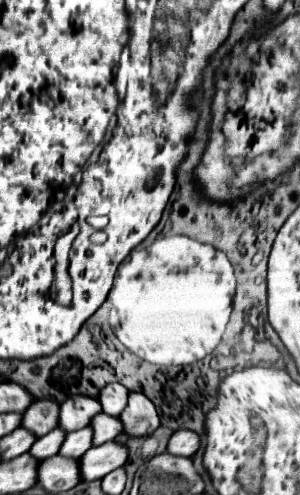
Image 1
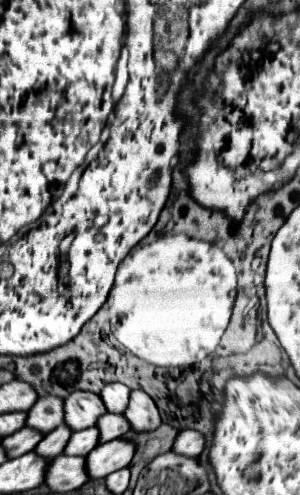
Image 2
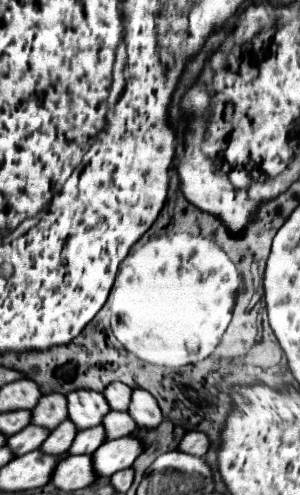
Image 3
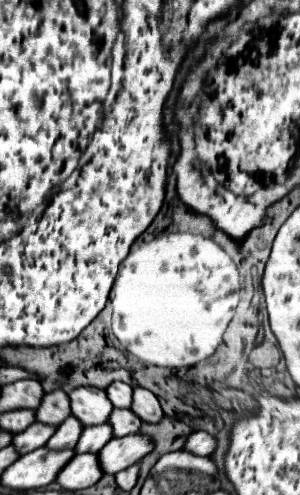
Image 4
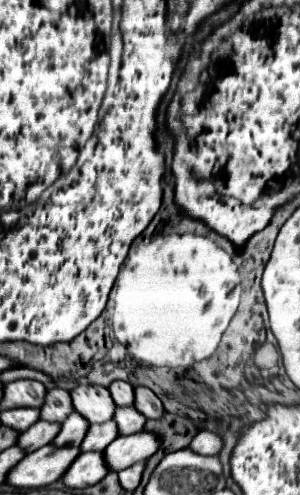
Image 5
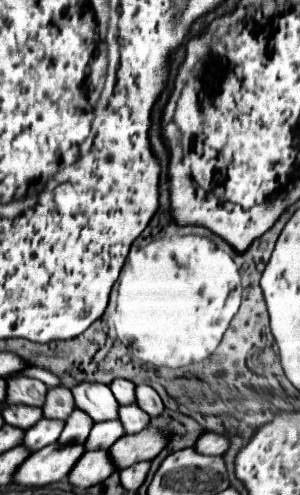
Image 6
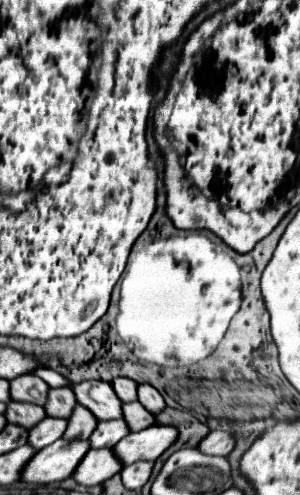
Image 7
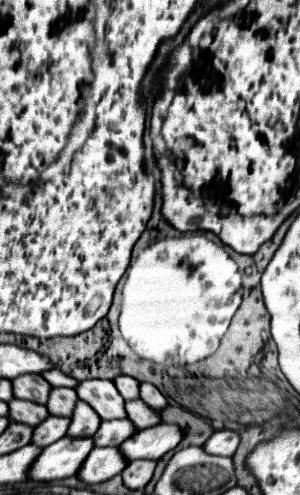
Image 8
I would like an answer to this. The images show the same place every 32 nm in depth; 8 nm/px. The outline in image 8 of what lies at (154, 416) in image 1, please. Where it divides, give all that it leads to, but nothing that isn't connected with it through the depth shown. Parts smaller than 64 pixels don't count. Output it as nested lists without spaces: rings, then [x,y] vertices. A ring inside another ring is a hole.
[[[148,382],[140,384],[140,398],[142,398],[148,406],[152,406],[154,410],[162,410],[162,408],[168,406],[166,396],[164,396],[154,384],[148,384]]]

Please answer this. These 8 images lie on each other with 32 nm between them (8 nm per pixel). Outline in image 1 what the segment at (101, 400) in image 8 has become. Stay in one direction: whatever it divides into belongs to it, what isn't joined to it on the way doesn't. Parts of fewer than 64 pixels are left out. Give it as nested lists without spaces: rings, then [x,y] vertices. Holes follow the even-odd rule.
[[[88,394],[70,396],[60,406],[60,428],[64,428],[66,432],[86,428],[90,426],[92,416],[100,412],[102,412],[100,400],[96,400],[94,396],[88,396]]]

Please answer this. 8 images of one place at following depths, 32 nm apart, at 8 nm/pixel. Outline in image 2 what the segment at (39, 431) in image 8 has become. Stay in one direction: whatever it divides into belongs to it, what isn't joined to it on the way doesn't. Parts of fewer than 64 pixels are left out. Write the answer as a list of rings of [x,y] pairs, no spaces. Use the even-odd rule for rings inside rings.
[[[24,426],[22,430],[14,432],[12,436],[6,436],[6,438],[2,440],[2,446],[6,448],[8,458],[18,458],[18,456],[22,456],[22,454],[26,454],[26,452],[32,452],[42,438],[44,438],[44,434],[36,432],[36,428]]]

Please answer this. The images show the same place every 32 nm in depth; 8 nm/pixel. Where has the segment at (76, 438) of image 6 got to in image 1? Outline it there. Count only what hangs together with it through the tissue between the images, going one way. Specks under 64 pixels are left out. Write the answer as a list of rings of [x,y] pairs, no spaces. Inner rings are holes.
[[[54,428],[52,432],[48,432],[48,436],[42,436],[36,440],[36,444],[30,448],[30,454],[38,460],[44,460],[48,456],[56,456],[60,450],[60,444],[64,442],[64,432],[62,428]]]

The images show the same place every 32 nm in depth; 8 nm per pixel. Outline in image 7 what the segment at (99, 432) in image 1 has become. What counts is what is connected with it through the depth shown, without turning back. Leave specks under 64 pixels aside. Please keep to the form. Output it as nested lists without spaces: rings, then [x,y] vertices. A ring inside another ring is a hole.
[[[138,400],[132,404],[124,404],[124,420],[128,422],[132,432],[140,432],[152,424],[156,424],[156,416],[152,412],[148,412]]]

